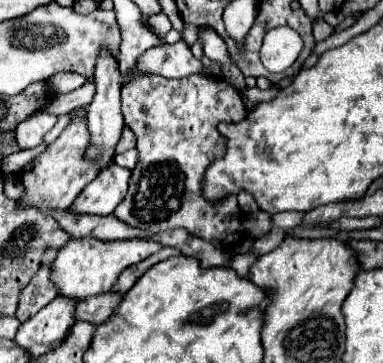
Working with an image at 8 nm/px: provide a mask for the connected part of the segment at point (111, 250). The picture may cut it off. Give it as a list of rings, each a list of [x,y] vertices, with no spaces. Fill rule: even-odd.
[[[72,238],[64,248],[58,250],[58,256],[52,264],[52,280],[56,282],[58,294],[84,300],[94,294],[108,292],[120,272],[128,266],[134,266],[148,256],[156,254],[164,246],[150,238],[132,238],[132,240],[100,240],[100,238]]]

